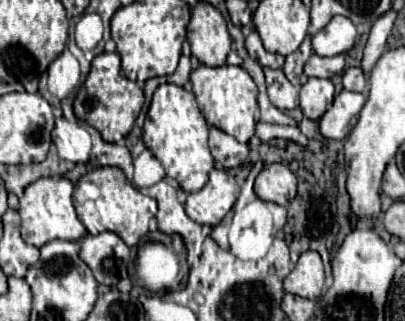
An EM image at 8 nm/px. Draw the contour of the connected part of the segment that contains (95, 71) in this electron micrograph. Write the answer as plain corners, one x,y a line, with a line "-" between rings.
101,53
93,59
91,71
85,85
75,97
75,115
77,119
95,127
101,137
109,143
117,143
131,131
137,115
143,107
143,91
135,81
129,81
121,75
121,57
119,53

